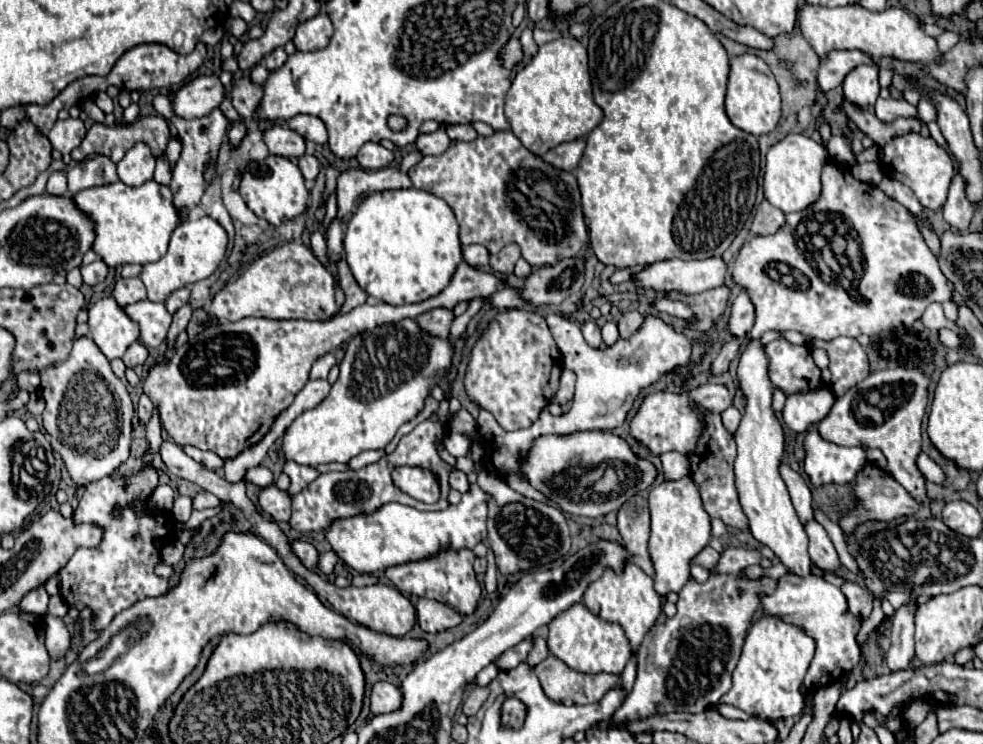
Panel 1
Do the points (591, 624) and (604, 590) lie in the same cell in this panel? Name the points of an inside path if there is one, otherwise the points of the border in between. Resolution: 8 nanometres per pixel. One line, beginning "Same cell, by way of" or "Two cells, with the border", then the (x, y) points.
Two cells, with the border (582, 602), (605, 621), (619, 623), (635, 651)

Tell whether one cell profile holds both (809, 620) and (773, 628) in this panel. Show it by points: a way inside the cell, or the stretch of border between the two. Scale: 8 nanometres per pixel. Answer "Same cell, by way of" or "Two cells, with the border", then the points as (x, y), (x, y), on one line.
Two cells, with the border (763, 612), (768, 616), (780, 617), (780, 620), (786, 621), (788, 624), (798, 625), (813, 640)

